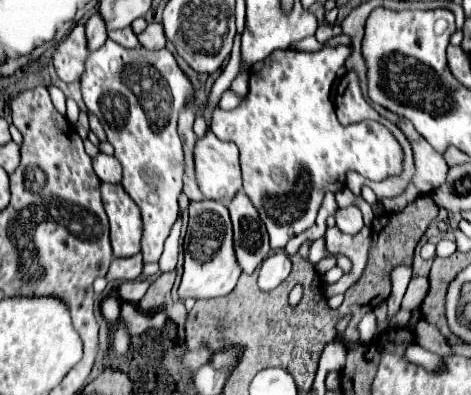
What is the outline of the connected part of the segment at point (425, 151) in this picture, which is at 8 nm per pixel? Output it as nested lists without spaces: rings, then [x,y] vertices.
[[[392,115],[392,121],[400,127],[400,131],[408,137],[408,141],[412,145],[412,153],[414,153],[414,177],[412,177],[412,185],[408,185],[408,189],[404,189],[404,193],[400,197],[380,199],[380,203],[384,205],[386,211],[400,211],[410,201],[414,201],[418,195],[428,195],[440,183],[444,183],[446,173],[448,173],[448,165],[446,165],[444,157],[440,153],[436,153],[428,145],[428,141],[424,141],[424,137],[420,137],[416,133],[416,129],[412,127],[412,123],[408,123],[406,119],[394,117],[394,115]]]

